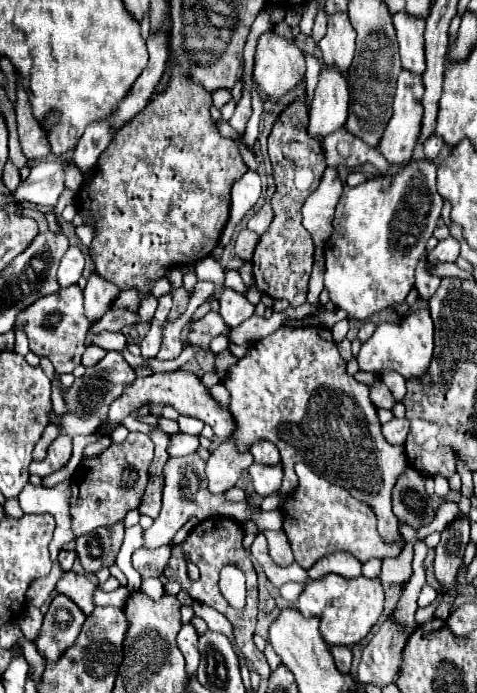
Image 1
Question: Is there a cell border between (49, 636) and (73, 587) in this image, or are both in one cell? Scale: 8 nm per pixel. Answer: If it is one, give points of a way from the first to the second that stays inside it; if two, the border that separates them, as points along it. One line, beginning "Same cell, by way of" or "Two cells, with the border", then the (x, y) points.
Two cells, with the border (58, 593), (66, 595), (66, 597), (72, 599), (72, 601), (74, 601), (74, 603), (77, 603), (78, 607), (82, 609), (82, 611), (87, 616)

